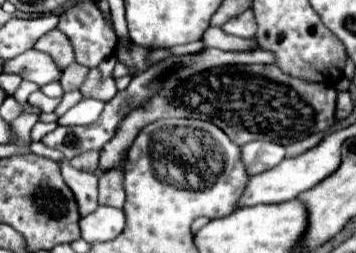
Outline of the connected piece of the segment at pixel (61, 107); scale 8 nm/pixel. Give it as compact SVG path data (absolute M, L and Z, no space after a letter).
M79 90L68 92L63 96L61 103L57 106L54 113L58 117L61 117L67 110L79 103L82 99L84 99L84 97Z

